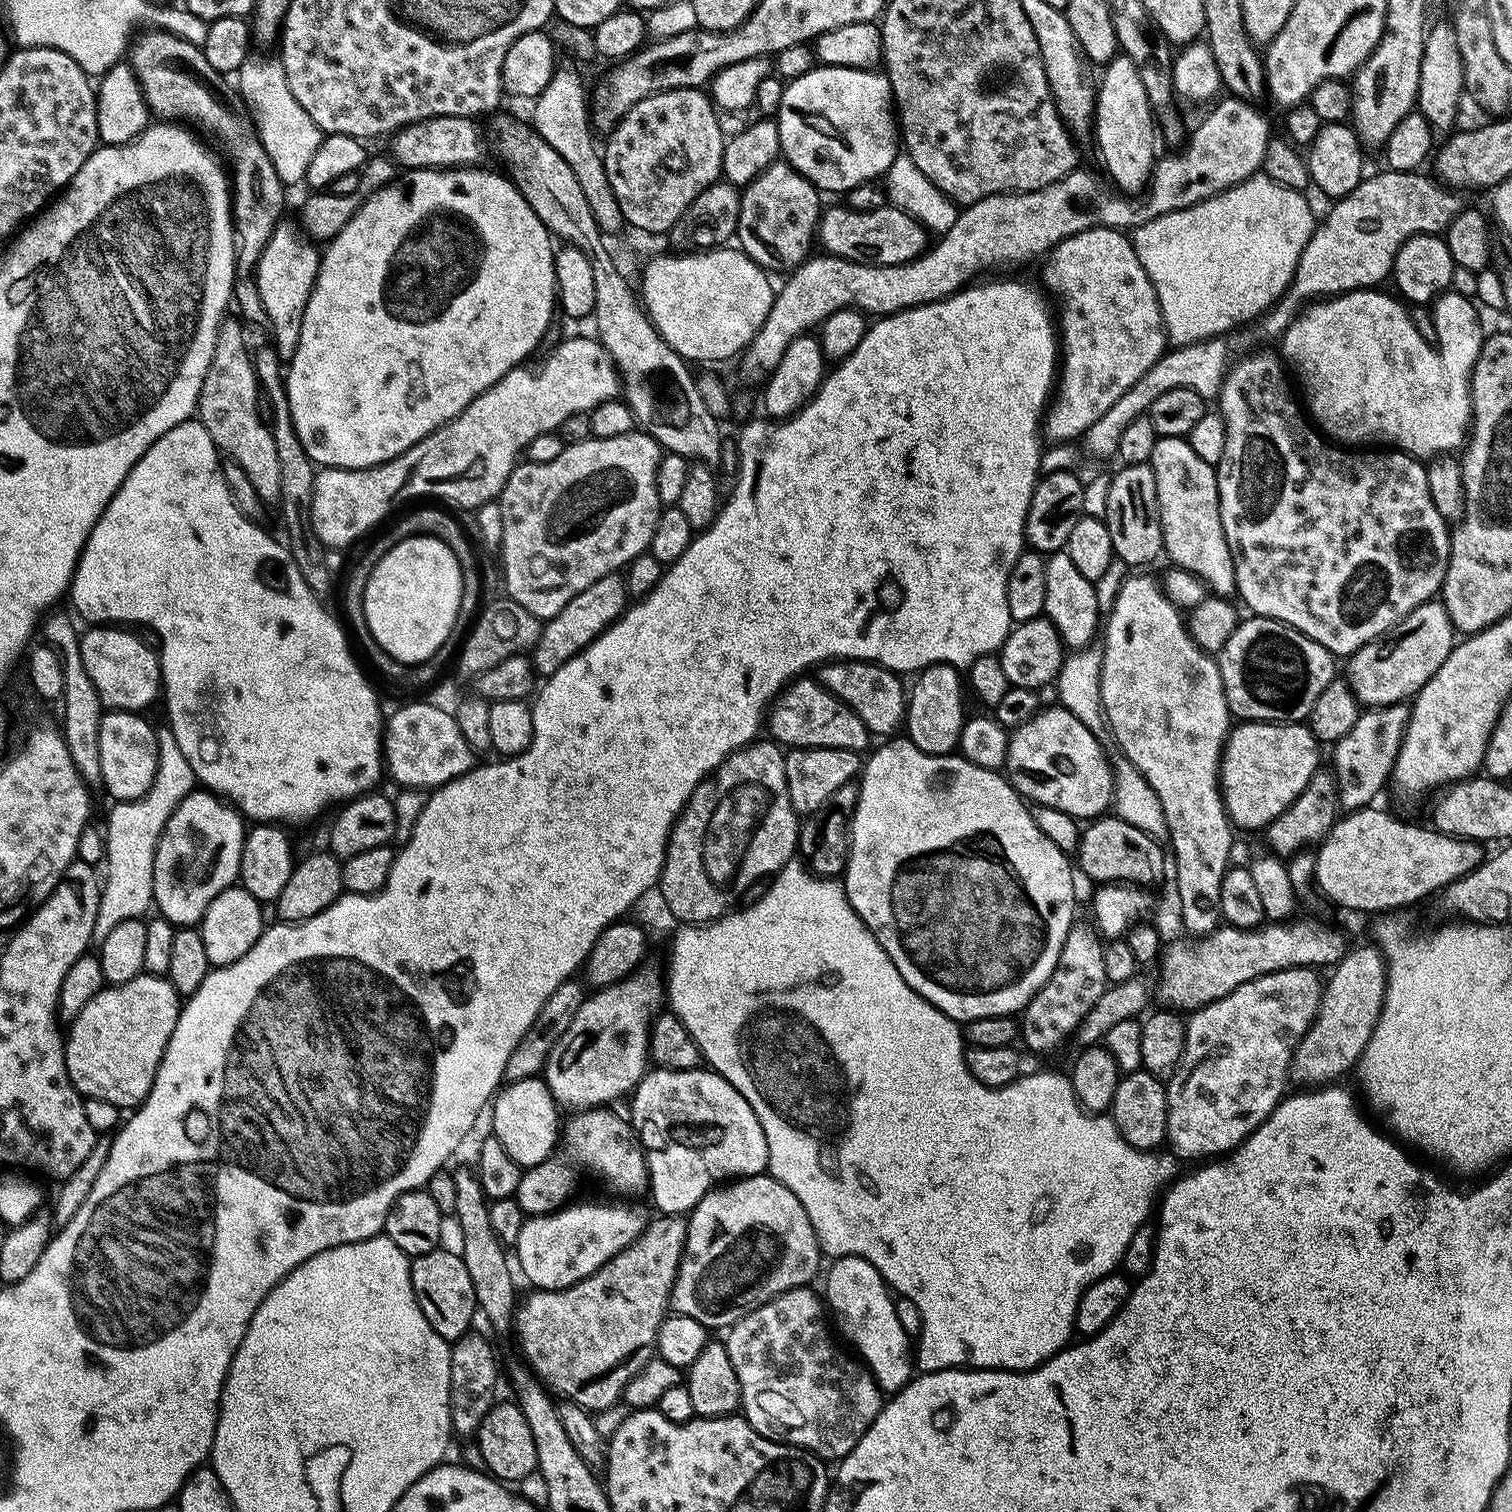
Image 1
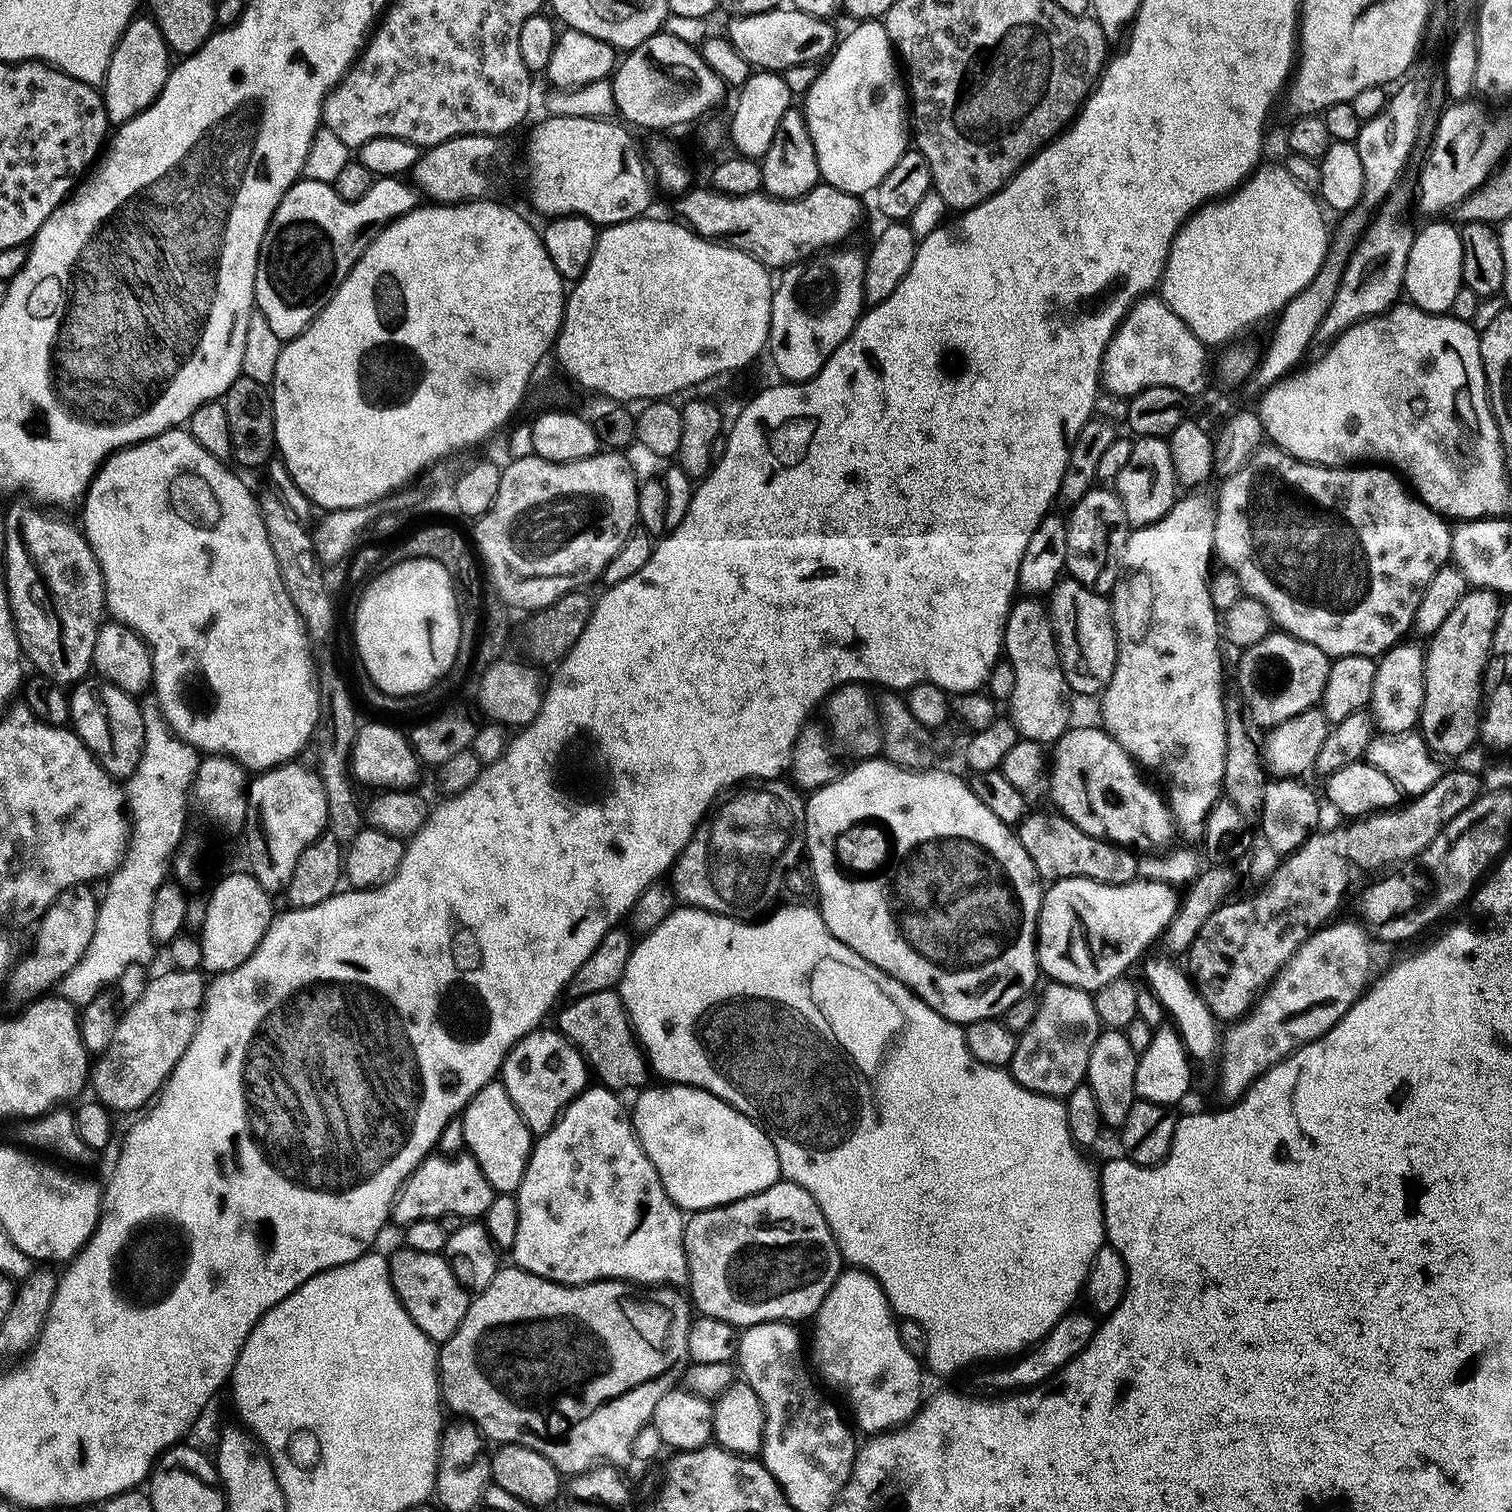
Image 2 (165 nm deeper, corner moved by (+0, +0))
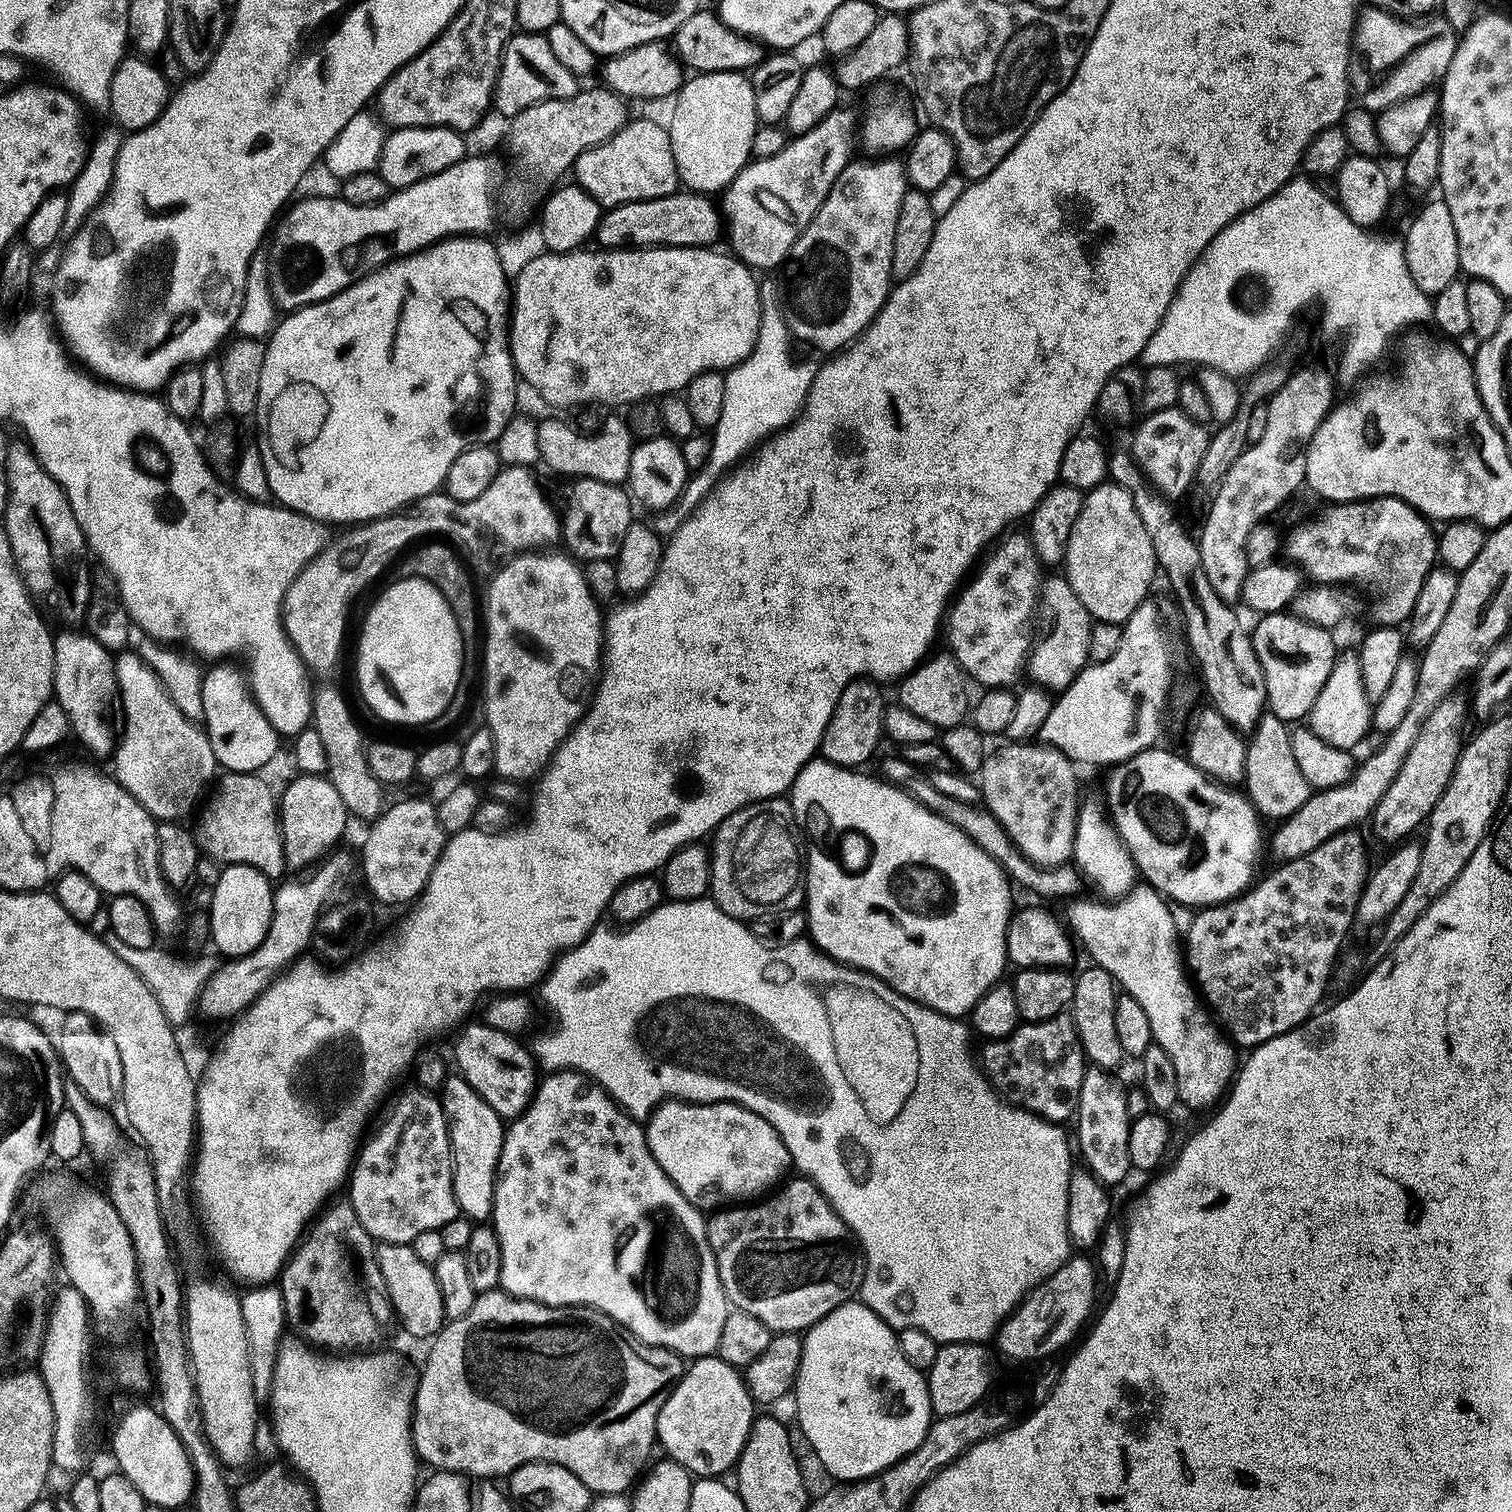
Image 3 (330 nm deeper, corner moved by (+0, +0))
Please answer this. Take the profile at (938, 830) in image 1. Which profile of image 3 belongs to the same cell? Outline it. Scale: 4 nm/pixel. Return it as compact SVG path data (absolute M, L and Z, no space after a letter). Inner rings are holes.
M817 758L810 761L798 774L796 783L792 786L790 799L792 809L796 815L796 823L806 841L806 892L808 888L808 932L810 939L825 956L836 961L837 964L846 964L860 972L867 972L877 976L900 996L912 1000L915 1004L923 1004L925 1008L932 1008L943 1016L964 1018L973 1012L978 1002L986 993L1001 983L1000 975L1004 967L1009 967L1008 937L1001 934L1012 923L1014 907L1012 908L1013 883L1000 863L982 846L975 844L958 826L950 826L946 818L934 814L926 806L922 806L908 795L903 788L896 788L875 775L863 776L865 773L851 768L839 768L829 760Z

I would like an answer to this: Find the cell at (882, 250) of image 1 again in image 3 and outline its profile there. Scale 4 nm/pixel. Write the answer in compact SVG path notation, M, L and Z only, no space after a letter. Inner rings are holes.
M677 190L672 196L657 200L630 202L607 209L600 217L594 240L604 250L639 250L641 248L707 248L722 236L721 211L707 195Z

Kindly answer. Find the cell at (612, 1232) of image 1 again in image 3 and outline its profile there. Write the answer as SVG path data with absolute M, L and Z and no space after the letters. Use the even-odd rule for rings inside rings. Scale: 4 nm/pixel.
M565 1070L563 1072L554 1072L545 1075L543 1079L539 1081L536 1096L532 1100L531 1106L524 1111L523 1116L519 1116L517 1120L511 1121L504 1138L504 1149L502 1150L500 1171L496 1182L496 1209L492 1212L492 1220L494 1221L496 1236L502 1246L502 1278L500 1279L500 1288L507 1292L509 1296L513 1296L519 1300L538 1302L539 1304L545 1304L551 1308L593 1308L601 1312L603 1316L611 1318L621 1329L625 1328L625 1330L628 1331L625 1333L627 1333L629 1337L639 1340L641 1344L648 1344L652 1348L665 1348L692 1362L703 1360L706 1356L714 1356L719 1353L720 1343L722 1342L722 1329L726 1327L726 1318L730 1311L730 1305L728 1303L728 1295L724 1293L722 1278L718 1274L716 1252L712 1249L708 1241L708 1220L706 1219L705 1213L701 1211L701 1209L693 1206L678 1190L678 1186L664 1173L662 1166L658 1166L658 1162L654 1158L654 1154L648 1145L648 1133L642 1127L641 1121L632 1119L600 1085L588 1079L583 1072Z

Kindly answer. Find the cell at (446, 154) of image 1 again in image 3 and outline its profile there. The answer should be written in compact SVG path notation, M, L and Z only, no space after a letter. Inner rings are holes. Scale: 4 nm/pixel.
M633 119L612 140L582 153L574 165L579 187L600 203L601 209L617 208L630 202L672 196L681 187L669 129L652 120Z

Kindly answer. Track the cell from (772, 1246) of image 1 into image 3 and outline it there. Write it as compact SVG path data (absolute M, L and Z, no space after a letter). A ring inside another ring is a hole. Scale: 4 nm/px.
M796 1178L793 1184L787 1184L785 1183L775 1193L777 1196L773 1200L765 1199L763 1202L756 1202L751 1206L732 1206L727 1210L717 1211L713 1215L716 1217L711 1217L708 1220L708 1241L716 1252L718 1274L722 1278L724 1293L728 1295L728 1303L735 1311L754 1314L754 1318L758 1318L758 1322L765 1324L773 1334L804 1334L808 1329L813 1328L819 1320L826 1318L834 1310L838 1310L838 1306L849 1303L859 1293L860 1285L864 1279L865 1265L862 1263L862 1253L854 1243L852 1233L844 1225L844 1220L832 1209L832 1203L820 1193L818 1186L807 1178Z

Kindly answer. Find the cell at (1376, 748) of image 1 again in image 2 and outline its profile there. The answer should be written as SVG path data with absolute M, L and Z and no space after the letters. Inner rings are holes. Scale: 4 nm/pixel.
M1401 642L1384 653L1377 663L1378 678L1374 682L1374 694L1370 705L1374 723L1385 737L1395 738L1411 733L1421 723L1426 702L1425 649L1416 644Z

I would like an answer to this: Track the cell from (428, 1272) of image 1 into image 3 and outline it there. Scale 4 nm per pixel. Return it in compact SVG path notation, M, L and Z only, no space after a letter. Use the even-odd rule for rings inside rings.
M385 1244L379 1249L378 1255L382 1278L386 1278L386 1286L392 1299L392 1310L398 1324L416 1340L435 1340L448 1320L435 1267L422 1262L415 1250L406 1244Z

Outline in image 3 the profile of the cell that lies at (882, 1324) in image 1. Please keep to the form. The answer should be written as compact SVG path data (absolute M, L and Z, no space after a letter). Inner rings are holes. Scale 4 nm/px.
M862 1302L838 1306L838 1310L808 1329L803 1341L800 1377L794 1389L796 1420L800 1423L801 1434L808 1439L809 1446L816 1451L821 1466L833 1476L833 1481L869 1480L902 1462L926 1442L926 1434L934 1423L928 1377L906 1362L897 1329L878 1318L874 1310Z

